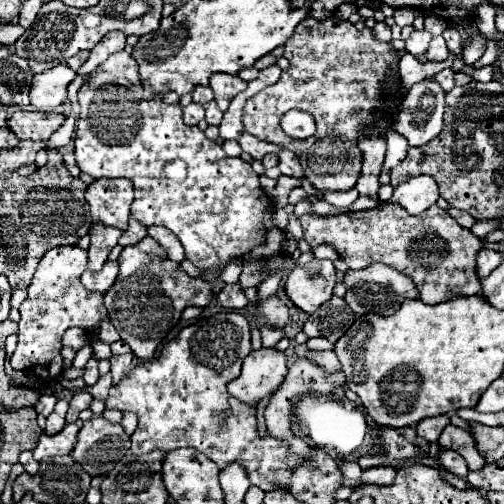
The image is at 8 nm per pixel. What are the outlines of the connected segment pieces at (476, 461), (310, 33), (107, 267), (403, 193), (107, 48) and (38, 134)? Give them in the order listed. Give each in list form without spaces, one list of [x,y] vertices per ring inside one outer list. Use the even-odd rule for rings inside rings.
[[[448,424],[438,440],[438,444],[456,450],[458,454],[462,454],[462,458],[468,462],[470,470],[480,470],[482,468],[482,456],[476,452],[476,448],[472,446],[472,436],[468,432],[462,432],[460,428],[454,428],[452,424]]]
[[[330,16],[326,22],[318,22],[314,18],[302,20],[284,44],[284,58],[290,62],[290,68],[282,72],[280,80],[246,102],[246,130],[258,140],[292,150],[300,158],[314,188],[330,192],[354,188],[362,168],[358,128],[370,124],[374,116],[394,116],[394,112],[386,106],[398,110],[402,104],[402,96],[388,94],[386,84],[388,64],[398,62],[396,52],[388,42],[376,40],[370,28],[356,30],[354,24]],[[294,108],[306,110],[314,116],[318,130],[312,138],[300,142],[282,132],[280,118]]]
[[[108,260],[100,272],[90,272],[90,270],[86,270],[80,280],[82,280],[82,284],[84,284],[86,288],[90,288],[90,290],[106,292],[106,290],[114,284],[116,276],[118,276],[118,264],[112,262],[112,260]]]
[[[416,176],[414,180],[406,180],[398,184],[390,202],[402,206],[408,214],[422,214],[426,208],[436,204],[438,200],[438,184],[430,176]]]
[[[116,30],[116,32],[108,32],[108,34],[98,42],[98,46],[92,48],[90,58],[82,64],[82,68],[80,68],[76,74],[78,74],[78,76],[90,74],[94,66],[102,64],[112,52],[124,50],[124,46],[126,46],[126,34],[124,34],[124,32],[118,32],[118,30]]]
[[[14,112],[6,126],[20,140],[48,140],[64,122],[62,114],[44,114],[44,112]]]

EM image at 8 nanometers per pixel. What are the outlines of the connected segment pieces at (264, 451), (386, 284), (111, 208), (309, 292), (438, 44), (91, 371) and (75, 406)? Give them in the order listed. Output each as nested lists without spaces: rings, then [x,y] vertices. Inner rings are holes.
[[[220,312],[210,318],[200,318],[198,322],[182,328],[180,334],[162,348],[156,360],[138,364],[120,380],[120,384],[114,384],[108,392],[106,408],[138,414],[138,430],[132,434],[132,452],[140,456],[152,450],[170,452],[176,448],[192,446],[204,452],[212,462],[216,462],[220,470],[224,470],[230,462],[244,466],[250,482],[264,492],[272,492],[278,488],[288,490],[294,470],[302,466],[308,458],[290,452],[290,446],[284,440],[278,440],[270,434],[260,436],[256,424],[256,406],[240,402],[226,390],[228,382],[232,382],[240,374],[242,360],[250,350],[250,326],[246,318],[238,312]]]
[[[372,264],[370,268],[364,268],[364,270],[350,270],[344,274],[344,282],[348,288],[344,300],[348,302],[352,312],[358,316],[364,316],[364,314],[392,316],[404,300],[420,296],[414,282],[408,276],[404,276],[402,272],[390,266],[382,266],[382,264]]]
[[[100,178],[86,188],[86,202],[96,224],[100,222],[126,230],[132,200],[134,186],[126,178]]]
[[[312,260],[304,266],[294,266],[286,278],[284,290],[288,298],[306,314],[332,298],[336,284],[336,268],[330,260]]]
[[[442,36],[432,38],[432,42],[430,42],[430,46],[428,46],[426,56],[428,56],[428,60],[430,60],[430,62],[442,62],[442,60],[446,60],[446,58],[450,56],[450,52],[448,52],[446,42],[444,42],[444,38],[442,38]]]
[[[92,358],[86,364],[86,386],[94,386],[98,382],[98,378],[100,378],[100,374],[98,374],[98,360]]]
[[[86,390],[76,392],[76,394],[72,396],[72,400],[70,400],[70,410],[68,410],[68,414],[66,414],[66,422],[76,422],[76,420],[78,420],[78,414],[80,414],[82,410],[86,410],[86,408],[90,406],[90,402],[92,402],[92,396],[90,396]]]

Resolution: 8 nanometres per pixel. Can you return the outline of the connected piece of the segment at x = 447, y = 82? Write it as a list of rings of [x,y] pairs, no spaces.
[[[444,68],[442,72],[438,72],[434,76],[434,80],[442,86],[444,92],[450,92],[454,88],[454,72],[452,72],[452,68]]]

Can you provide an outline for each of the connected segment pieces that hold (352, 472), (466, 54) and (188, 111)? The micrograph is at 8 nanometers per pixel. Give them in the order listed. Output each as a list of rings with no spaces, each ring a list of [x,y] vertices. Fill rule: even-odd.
[[[340,462],[340,470],[344,472],[344,477],[353,480],[360,478],[363,472],[357,462]]]
[[[474,36],[474,40],[462,52],[462,62],[472,66],[482,56],[482,52],[484,52],[484,40],[480,36]]]
[[[196,102],[184,106],[184,124],[186,126],[196,126],[198,122],[204,120],[204,108]]]

